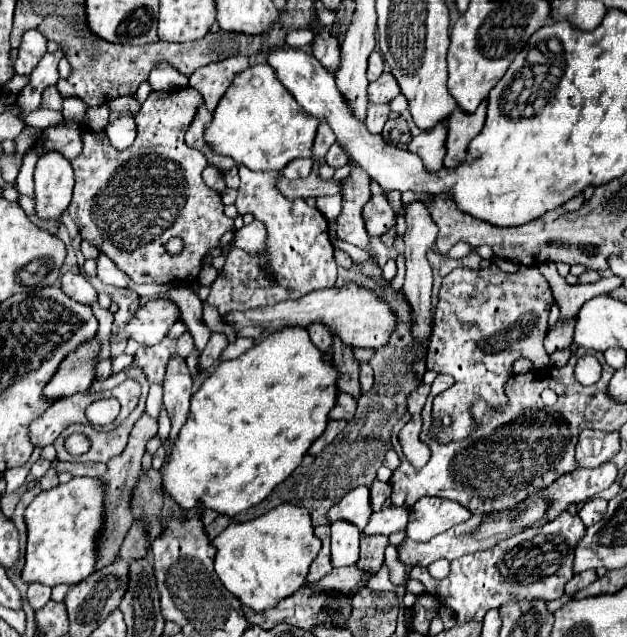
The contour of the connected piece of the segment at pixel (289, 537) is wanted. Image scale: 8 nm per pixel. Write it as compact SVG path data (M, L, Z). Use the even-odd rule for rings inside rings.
M289 503L279 505L251 521L231 523L211 543L217 549L217 577L227 591L257 613L293 595L305 583L309 565L321 549L321 541L313 535L309 511Z

